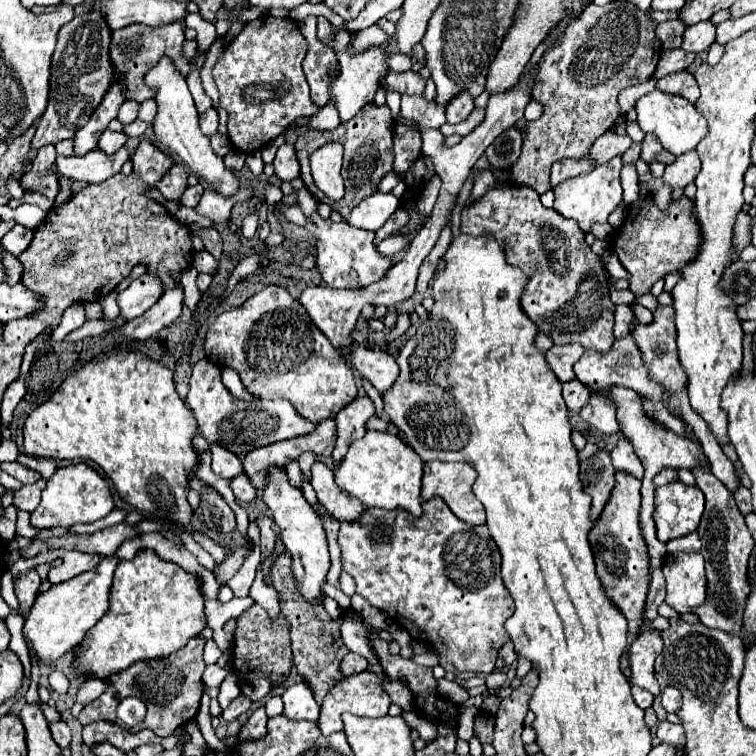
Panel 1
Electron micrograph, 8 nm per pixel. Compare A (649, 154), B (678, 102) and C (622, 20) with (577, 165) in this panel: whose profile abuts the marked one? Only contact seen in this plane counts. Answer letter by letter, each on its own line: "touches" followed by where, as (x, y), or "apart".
A: apart
B: apart
C: touches (559, 160)

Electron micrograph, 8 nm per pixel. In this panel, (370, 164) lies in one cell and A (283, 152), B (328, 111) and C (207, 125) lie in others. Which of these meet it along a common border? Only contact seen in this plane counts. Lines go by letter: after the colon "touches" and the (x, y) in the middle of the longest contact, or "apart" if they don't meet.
A: touches (297, 159)
B: touches (325, 129)
C: apart

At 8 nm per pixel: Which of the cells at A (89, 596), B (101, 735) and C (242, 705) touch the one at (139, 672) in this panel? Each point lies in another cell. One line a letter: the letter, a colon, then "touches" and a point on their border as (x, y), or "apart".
A: apart
B: touches (158, 735)
C: apart

